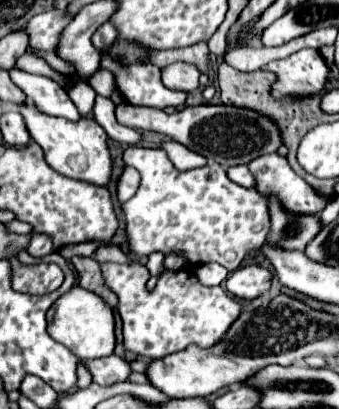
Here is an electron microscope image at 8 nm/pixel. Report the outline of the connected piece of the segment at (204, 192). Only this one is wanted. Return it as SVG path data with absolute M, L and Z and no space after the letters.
M144 146L126 150L124 162L128 166L134 166L142 176L140 188L134 194L134 198L130 198L126 204L120 206L126 218L126 242L128 242L128 248L136 256L148 258L154 252L162 252L164 256L178 254L190 266L216 262L216 264L222 264L226 270L234 272L236 268L240 268L246 256L250 256L254 250L264 246L266 234L270 230L266 200L256 190L246 190L234 184L228 178L224 166L212 162L202 168L182 172L168 160L164 150L160 148L154 150L154 148L144 148Z

